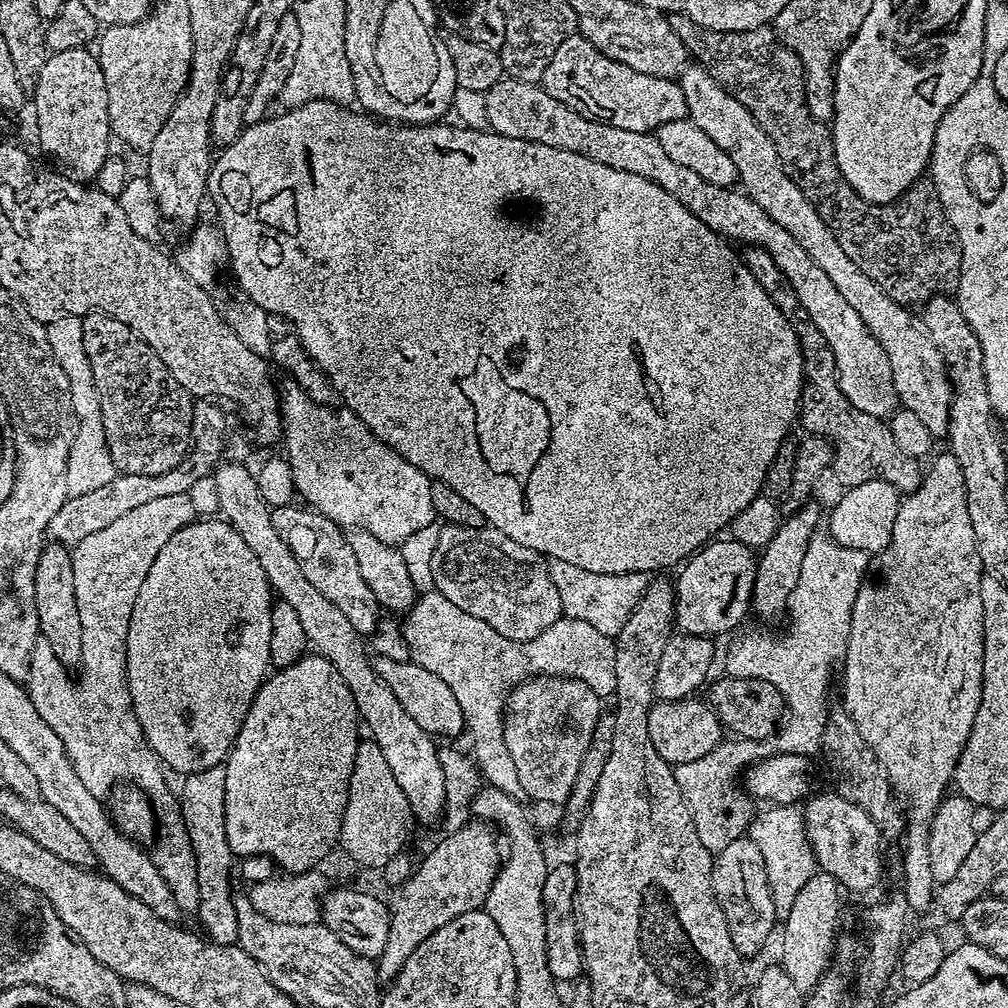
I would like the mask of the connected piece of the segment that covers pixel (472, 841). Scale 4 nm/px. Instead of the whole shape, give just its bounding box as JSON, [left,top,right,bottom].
[378,822,502,982]

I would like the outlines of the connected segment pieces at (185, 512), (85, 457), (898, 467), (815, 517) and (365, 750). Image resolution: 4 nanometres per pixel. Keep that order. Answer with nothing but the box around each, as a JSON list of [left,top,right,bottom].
[[71,494,197,708],[46,316,118,496],[743,247,922,494],[752,502,822,620],[340,740,414,870]]

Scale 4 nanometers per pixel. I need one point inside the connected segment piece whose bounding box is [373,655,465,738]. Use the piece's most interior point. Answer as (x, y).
(426, 698)

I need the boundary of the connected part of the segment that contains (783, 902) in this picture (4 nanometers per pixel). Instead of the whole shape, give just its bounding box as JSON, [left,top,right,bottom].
[748,805,817,922]

